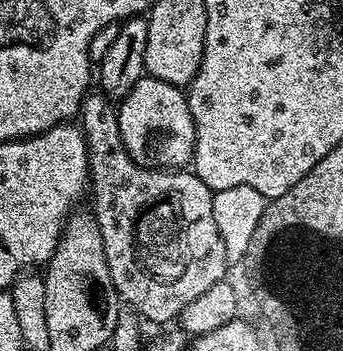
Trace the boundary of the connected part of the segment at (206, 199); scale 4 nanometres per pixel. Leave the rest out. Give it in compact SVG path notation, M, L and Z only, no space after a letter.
M100 90L87 92L82 100L80 127L90 154L92 196L94 192L92 215L103 238L112 286L125 303L127 300L131 304L130 308L139 317L154 324L169 325L169 320L177 321L181 317L188 302L200 298L200 294L216 286L216 282L227 279L228 257L214 217L214 193L200 182L193 170L144 168L136 163L122 144L115 101Z

